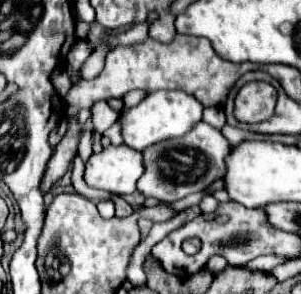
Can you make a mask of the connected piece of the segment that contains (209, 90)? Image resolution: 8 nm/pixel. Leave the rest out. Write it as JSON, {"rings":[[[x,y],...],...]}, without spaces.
{"rings":[[[177,34],[171,42],[163,44],[147,38],[133,46],[115,46],[105,58],[103,72],[93,80],[79,80],[63,96],[67,116],[75,116],[79,110],[89,108],[97,100],[123,98],[131,90],[155,92],[155,90],[183,90],[195,96],[203,106],[221,106],[233,88],[235,80],[245,74],[245,64],[233,64],[221,60],[207,38]]]}

